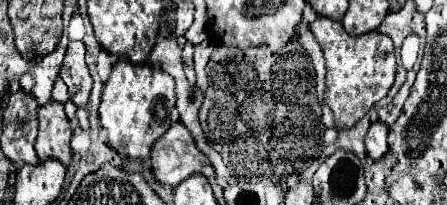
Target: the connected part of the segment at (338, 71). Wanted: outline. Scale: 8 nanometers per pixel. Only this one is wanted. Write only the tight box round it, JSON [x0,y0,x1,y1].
[309,16,395,128]

